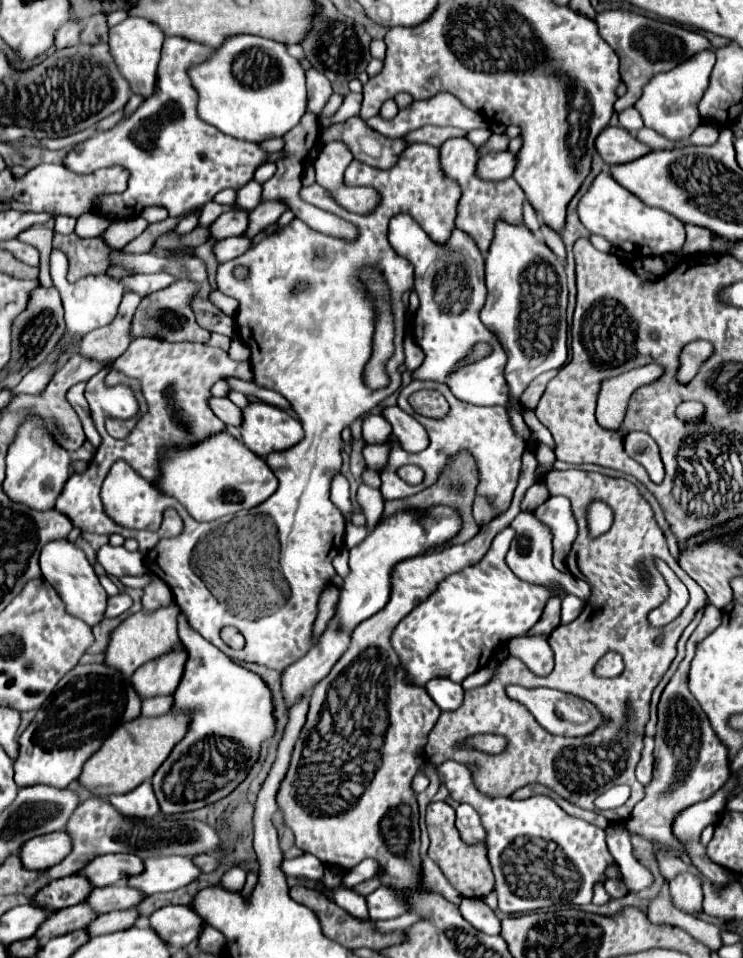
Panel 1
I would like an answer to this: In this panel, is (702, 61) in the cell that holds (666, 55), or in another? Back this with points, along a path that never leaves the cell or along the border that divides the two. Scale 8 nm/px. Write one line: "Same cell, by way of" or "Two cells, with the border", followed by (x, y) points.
Two cells, with the border (634, 107), (635, 102), (641, 97), (643, 88), (653, 79), (653, 76), (676, 68), (681, 62), (689, 60), (697, 52), (712, 48)

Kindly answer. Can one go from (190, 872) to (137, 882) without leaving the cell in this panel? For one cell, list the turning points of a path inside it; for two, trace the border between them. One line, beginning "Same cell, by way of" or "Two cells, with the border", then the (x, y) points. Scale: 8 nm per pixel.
Same cell, by way of (165, 877)

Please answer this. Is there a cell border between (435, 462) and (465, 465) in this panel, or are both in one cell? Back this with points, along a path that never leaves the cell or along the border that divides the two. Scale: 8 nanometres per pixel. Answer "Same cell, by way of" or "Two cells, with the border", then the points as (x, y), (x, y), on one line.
Two cells, with the border (437, 482), (451, 457), (463, 450), (467, 450), (473, 456), (473, 460), (477, 464), (479, 480)

